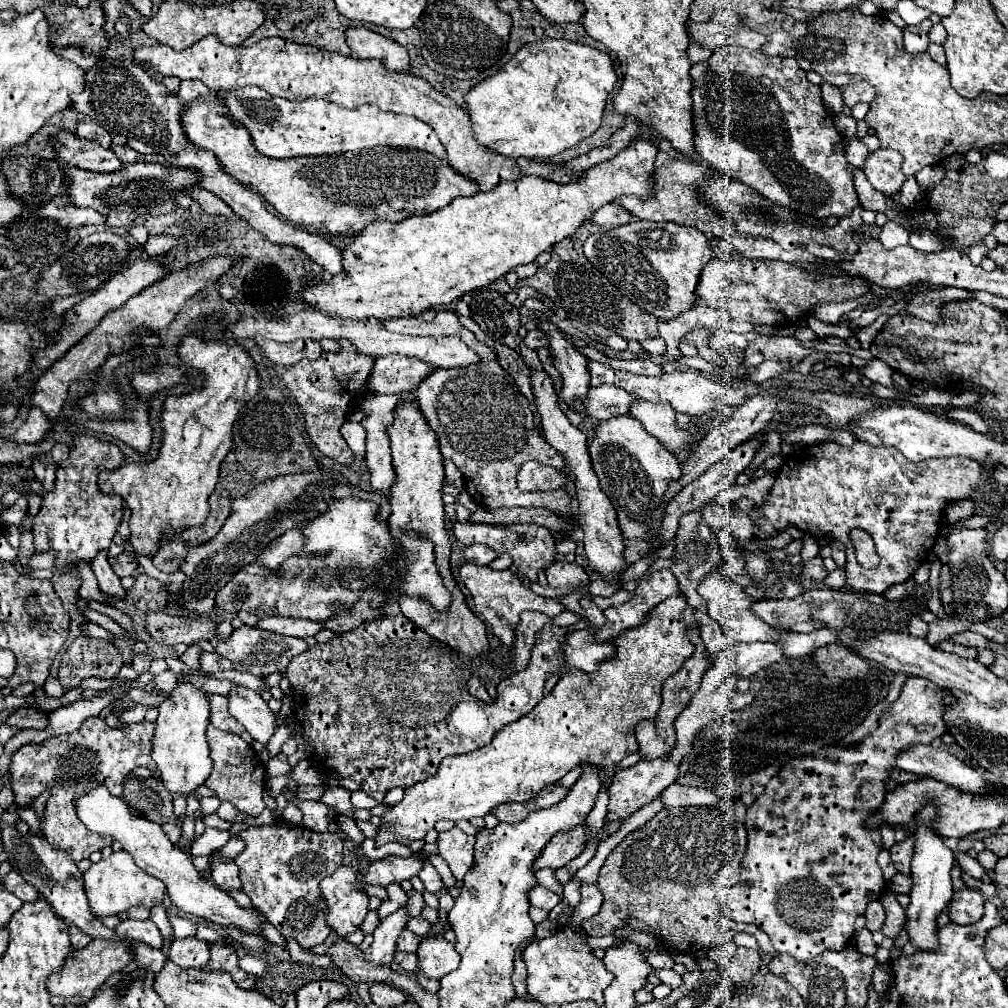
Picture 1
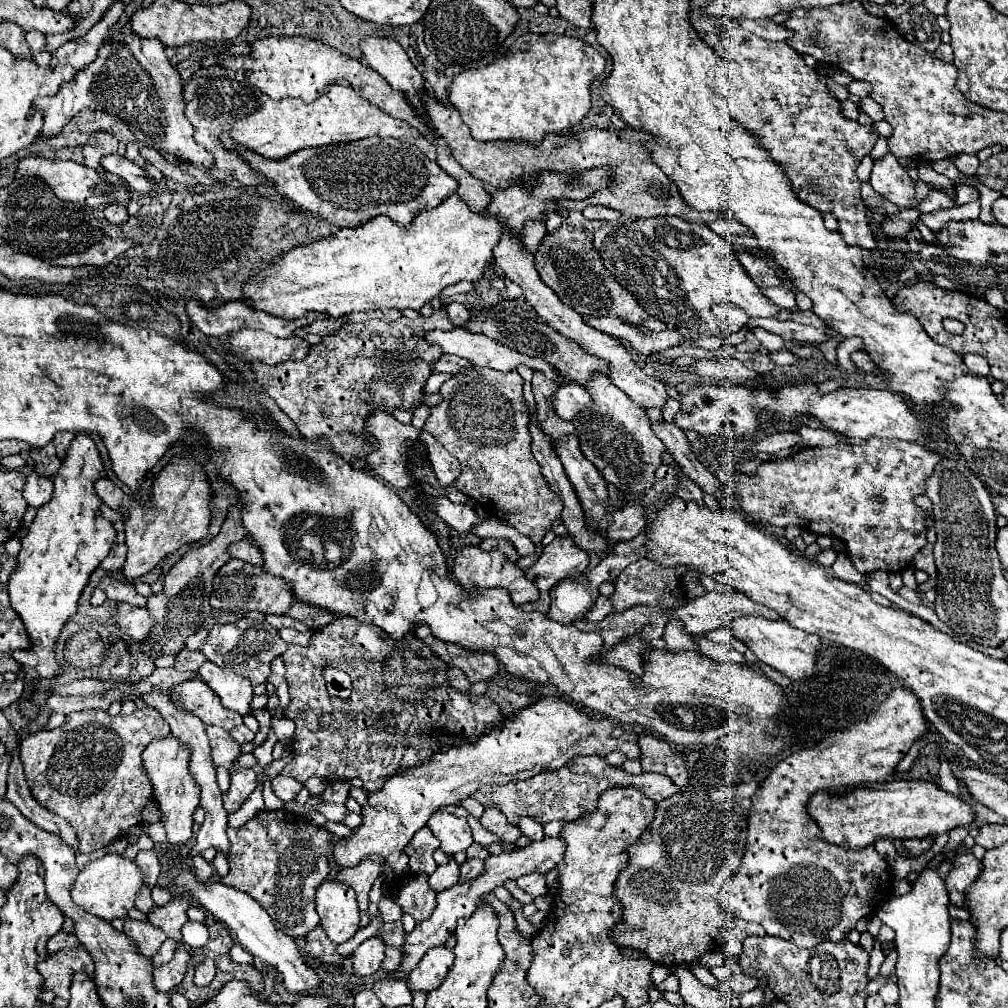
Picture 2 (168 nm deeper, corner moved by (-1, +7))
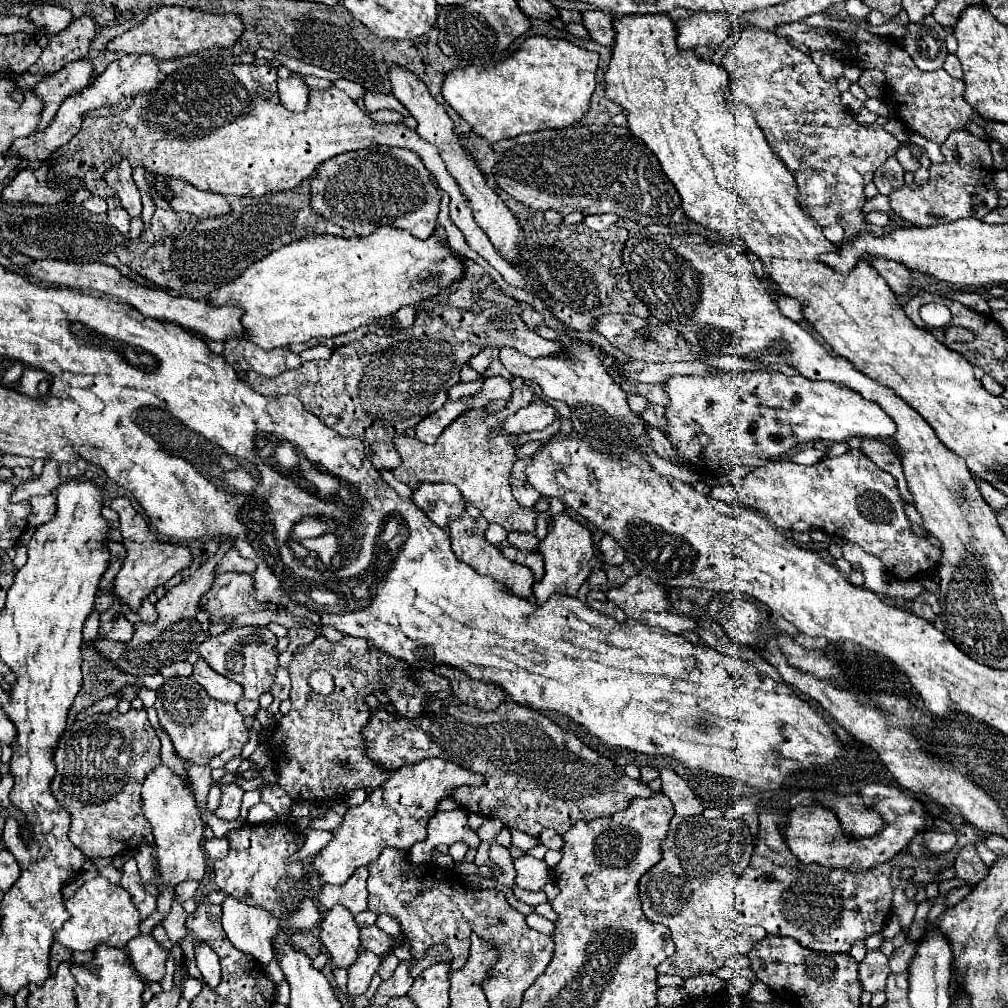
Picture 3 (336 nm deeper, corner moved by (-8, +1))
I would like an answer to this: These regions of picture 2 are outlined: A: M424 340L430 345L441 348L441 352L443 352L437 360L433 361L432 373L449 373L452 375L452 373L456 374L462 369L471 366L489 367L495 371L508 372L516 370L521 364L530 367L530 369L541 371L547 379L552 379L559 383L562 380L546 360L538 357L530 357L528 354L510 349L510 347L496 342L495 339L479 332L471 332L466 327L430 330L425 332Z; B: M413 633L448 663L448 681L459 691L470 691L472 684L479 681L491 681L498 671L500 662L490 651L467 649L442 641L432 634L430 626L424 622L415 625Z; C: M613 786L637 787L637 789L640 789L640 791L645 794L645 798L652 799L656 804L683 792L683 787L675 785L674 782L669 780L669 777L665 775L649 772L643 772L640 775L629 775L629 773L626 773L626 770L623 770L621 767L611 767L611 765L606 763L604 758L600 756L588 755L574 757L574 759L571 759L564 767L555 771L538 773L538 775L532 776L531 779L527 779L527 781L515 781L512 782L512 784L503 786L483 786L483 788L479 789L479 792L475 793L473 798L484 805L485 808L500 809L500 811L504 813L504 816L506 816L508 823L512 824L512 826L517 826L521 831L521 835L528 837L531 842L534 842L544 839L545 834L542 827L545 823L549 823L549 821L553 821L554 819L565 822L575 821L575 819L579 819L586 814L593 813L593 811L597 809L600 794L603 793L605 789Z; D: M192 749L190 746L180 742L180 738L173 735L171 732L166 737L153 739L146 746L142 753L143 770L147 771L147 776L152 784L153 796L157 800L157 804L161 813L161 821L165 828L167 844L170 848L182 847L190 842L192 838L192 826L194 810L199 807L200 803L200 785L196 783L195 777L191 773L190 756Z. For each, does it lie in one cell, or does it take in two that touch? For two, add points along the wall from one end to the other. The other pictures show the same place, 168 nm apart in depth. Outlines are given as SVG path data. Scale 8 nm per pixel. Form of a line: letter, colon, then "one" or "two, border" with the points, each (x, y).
A: two, border (443, 353), (461, 356), (473, 365)
B: two, border (449, 668), (459, 668), (472, 683)
C: two, border (517, 825), (517, 822), (525, 815), (533, 817), (543, 825)
D: one

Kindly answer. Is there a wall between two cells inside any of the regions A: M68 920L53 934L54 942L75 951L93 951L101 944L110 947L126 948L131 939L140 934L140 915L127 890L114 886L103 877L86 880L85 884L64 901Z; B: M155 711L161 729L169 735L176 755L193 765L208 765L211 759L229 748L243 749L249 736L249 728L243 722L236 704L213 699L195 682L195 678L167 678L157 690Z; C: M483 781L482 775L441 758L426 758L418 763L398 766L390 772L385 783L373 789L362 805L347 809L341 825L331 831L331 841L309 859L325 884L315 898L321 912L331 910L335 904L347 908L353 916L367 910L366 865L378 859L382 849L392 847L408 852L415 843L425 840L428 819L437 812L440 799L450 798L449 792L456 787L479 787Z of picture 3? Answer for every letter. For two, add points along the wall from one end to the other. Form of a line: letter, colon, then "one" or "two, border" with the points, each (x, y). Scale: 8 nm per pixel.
A: one
B: one
C: two, border (365, 866), (360, 866), (340, 884), (325, 884)

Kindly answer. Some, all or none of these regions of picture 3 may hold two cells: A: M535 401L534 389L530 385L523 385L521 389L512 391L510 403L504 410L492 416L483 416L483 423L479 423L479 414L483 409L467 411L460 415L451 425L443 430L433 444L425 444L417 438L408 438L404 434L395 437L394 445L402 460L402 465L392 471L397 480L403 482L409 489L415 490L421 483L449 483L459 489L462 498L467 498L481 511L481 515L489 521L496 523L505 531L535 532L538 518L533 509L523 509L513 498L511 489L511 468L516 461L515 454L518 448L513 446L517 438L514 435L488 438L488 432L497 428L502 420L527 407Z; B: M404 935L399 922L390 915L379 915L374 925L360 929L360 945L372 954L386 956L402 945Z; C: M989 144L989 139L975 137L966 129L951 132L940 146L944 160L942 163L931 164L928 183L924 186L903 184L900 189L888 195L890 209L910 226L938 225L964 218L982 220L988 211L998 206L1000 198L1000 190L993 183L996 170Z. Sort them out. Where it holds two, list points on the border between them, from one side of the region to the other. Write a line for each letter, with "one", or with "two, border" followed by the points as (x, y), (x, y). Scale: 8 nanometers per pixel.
A: one
B: two, border (374, 925), (390, 937), (391, 949)
C: one

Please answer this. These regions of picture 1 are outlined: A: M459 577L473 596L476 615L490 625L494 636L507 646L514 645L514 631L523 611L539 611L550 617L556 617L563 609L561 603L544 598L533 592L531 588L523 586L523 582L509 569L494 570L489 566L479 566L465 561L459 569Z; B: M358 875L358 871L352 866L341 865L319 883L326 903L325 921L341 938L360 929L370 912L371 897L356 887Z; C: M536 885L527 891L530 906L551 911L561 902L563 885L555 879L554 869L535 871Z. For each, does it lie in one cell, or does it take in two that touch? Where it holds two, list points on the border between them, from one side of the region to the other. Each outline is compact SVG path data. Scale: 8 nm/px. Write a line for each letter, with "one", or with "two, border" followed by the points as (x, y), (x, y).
A: one
B: one
C: two, border (536, 884), (543, 885), (561, 895)

